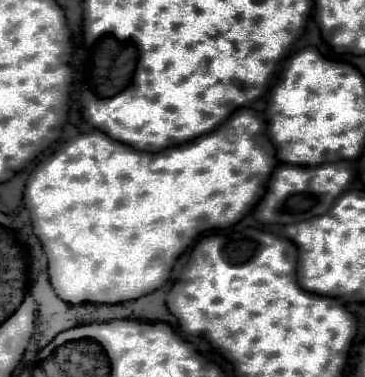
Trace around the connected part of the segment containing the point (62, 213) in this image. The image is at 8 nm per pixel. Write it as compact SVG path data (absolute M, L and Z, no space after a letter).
M241 109L230 118L233 119L224 122L217 130L203 135L201 139L195 139L187 145L177 145L177 147L169 147L159 153L145 153L145 155L137 155L137 151L133 147L117 143L117 141L109 139L107 135L101 135L101 131L91 131L87 135L79 135L62 144L56 152L49 156L49 159L38 165L27 179L25 193L23 193L23 205L31 215L33 233L41 241L43 251L47 255L49 283L61 301L65 301L69 305L85 305L85 303L119 305L125 301L139 299L145 295L145 292L150 293L157 290L167 282L175 259L179 259L181 253L195 243L199 233L205 233L209 229L227 229L227 227L231 227L231 223L237 223L239 219L243 219L257 205L257 199L261 199L261 191L265 189L265 179L269 179L273 167L277 165L273 149L267 149L273 145L271 145L271 141L267 141L267 137L263 137L263 127L261 127L261 123L255 121L261 120L260 116L254 111Z

